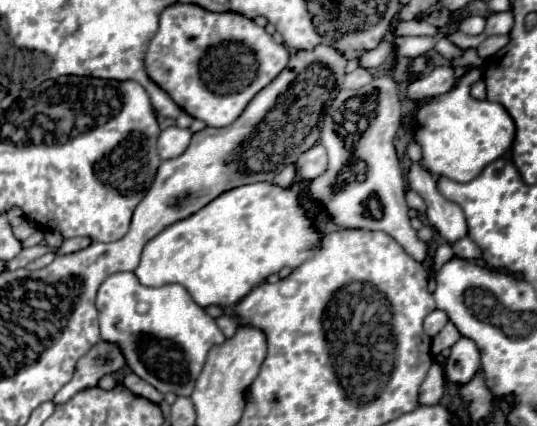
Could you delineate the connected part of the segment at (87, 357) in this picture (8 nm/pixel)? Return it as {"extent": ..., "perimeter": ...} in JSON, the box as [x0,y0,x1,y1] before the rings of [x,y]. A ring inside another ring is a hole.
{"extent":[54,340,128,404],"perimeter":[[[100,340],[78,360],[74,378],[54,396],[54,404],[66,404],[74,394],[88,388],[96,388],[100,378],[108,374],[116,374],[126,366],[128,364],[124,352],[118,344]]]}

